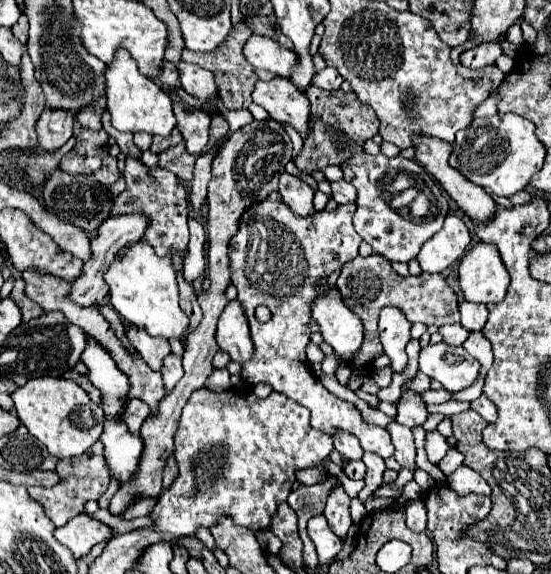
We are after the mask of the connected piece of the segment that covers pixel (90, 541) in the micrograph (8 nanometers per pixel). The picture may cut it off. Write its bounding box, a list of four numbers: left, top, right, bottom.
[54,514,110,558]

